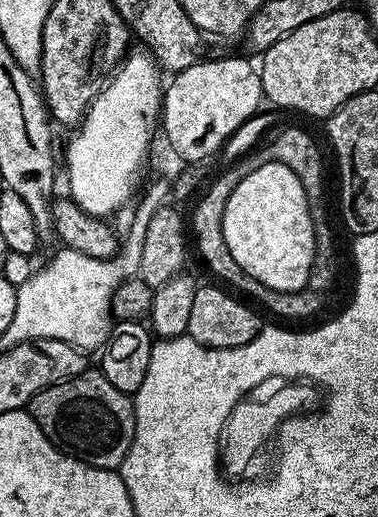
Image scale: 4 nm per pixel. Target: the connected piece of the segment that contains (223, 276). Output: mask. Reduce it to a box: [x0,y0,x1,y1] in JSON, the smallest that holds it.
[191,127,326,284]

